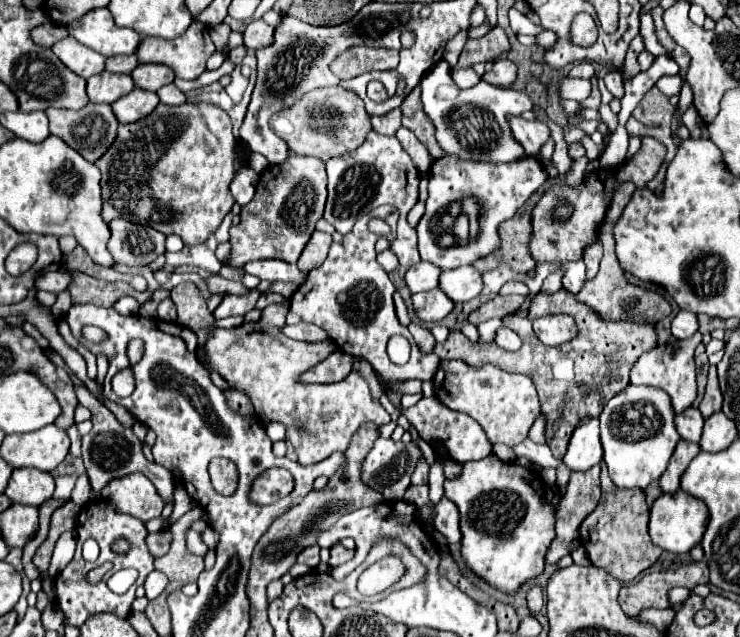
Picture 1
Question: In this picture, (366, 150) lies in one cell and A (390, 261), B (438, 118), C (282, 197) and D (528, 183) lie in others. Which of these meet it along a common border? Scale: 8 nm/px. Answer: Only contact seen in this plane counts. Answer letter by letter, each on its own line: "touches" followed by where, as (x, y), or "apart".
A: touches (396, 255)
B: apart
C: touches (327, 188)
D: touches (417, 244)

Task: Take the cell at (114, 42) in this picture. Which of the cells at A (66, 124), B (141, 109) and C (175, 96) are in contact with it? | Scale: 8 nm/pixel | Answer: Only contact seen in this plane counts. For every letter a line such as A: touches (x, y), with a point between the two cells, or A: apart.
A: apart
B: apart
C: apart

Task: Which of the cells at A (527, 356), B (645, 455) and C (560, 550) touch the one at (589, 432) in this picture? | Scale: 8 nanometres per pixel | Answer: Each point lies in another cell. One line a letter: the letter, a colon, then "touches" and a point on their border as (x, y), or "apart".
A: touches (572, 432)
B: touches (600, 438)
C: touches (586, 469)

